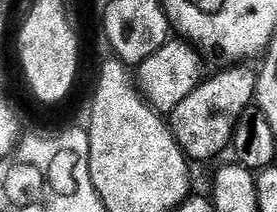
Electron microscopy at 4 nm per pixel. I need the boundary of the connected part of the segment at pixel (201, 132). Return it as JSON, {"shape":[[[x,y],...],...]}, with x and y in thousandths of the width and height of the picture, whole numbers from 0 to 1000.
{"shape":[[[888,302],[805,325],[776,368],[747,363],[700,420],[679,472],[650,472],[643,505],[606,542],[614,618],[690,769],[758,764],[834,703],[845,608],[877,528],[906,514],[931,434],[931,354]]]}

